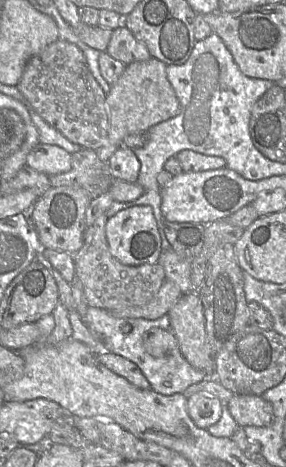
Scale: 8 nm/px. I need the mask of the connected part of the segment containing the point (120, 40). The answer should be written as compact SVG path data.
M124 25L113 30L106 53L126 66L152 58L146 46L137 41Z

